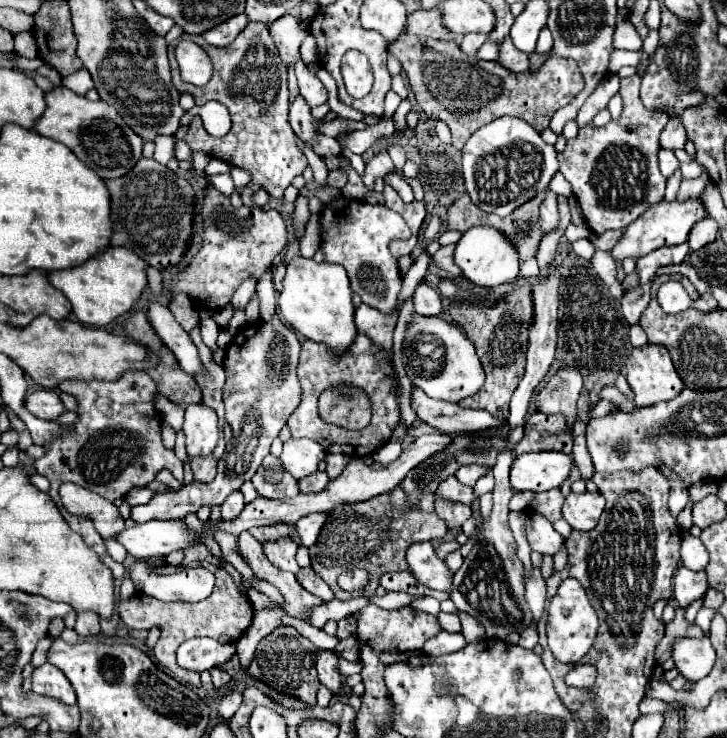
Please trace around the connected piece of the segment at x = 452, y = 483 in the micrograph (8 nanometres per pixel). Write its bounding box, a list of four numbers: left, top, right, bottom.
[435,476,473,504]

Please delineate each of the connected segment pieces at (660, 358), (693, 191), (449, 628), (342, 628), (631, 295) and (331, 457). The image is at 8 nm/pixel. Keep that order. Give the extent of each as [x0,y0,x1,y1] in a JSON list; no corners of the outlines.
[[625,344,685,406],[677,170,709,200],[437,612,461,632],[337,616,357,638],[619,282,651,324],[325,454,349,480]]

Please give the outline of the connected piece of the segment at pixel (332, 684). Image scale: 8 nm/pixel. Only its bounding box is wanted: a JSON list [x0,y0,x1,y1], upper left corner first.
[317,650,343,696]

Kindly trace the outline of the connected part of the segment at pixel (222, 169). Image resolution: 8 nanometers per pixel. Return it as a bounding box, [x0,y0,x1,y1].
[205,158,231,174]

